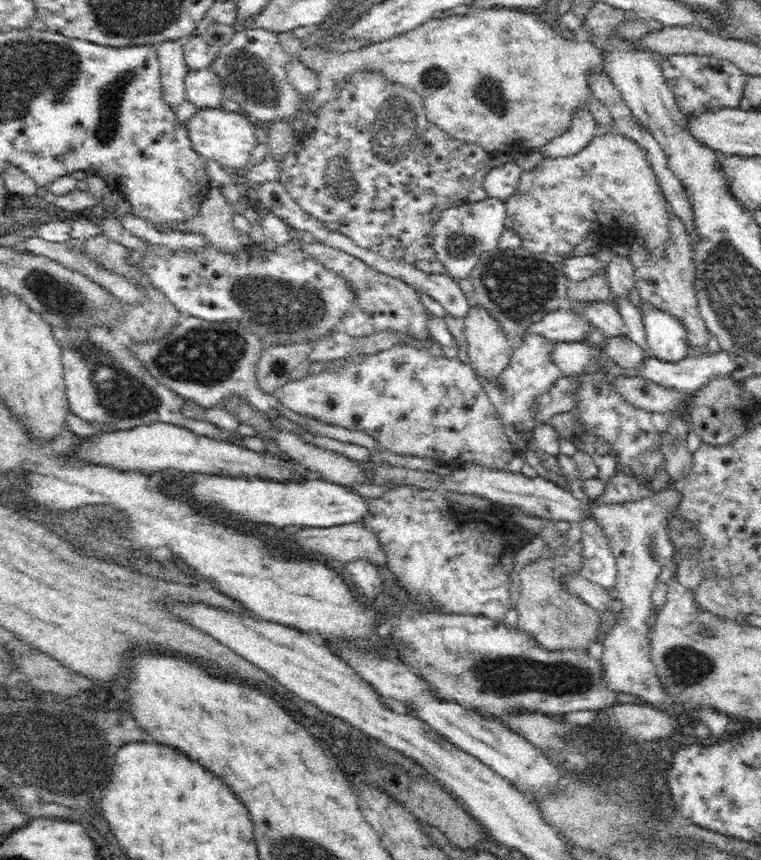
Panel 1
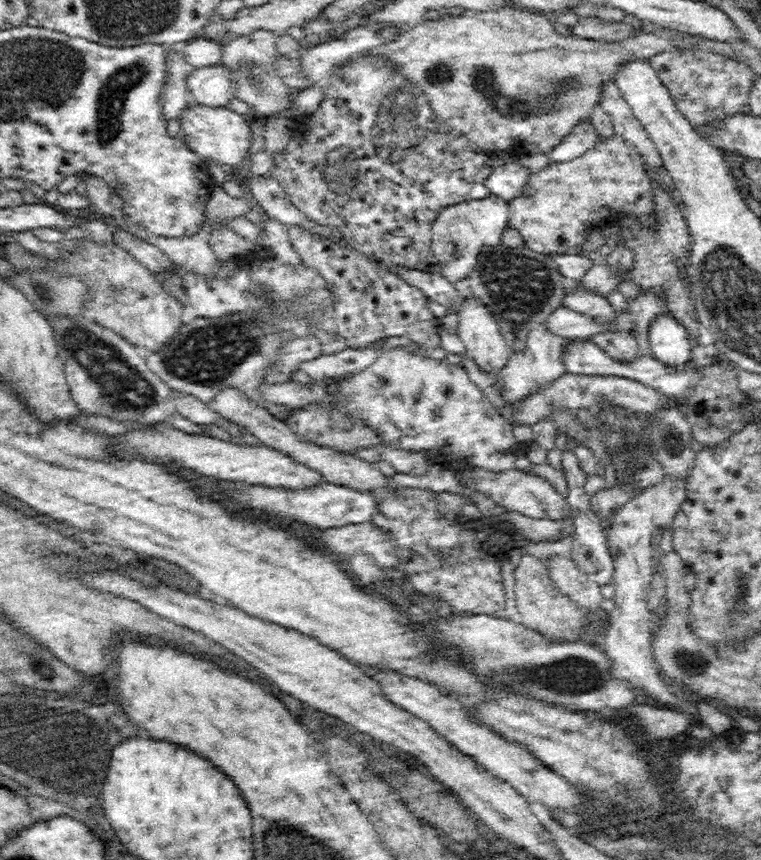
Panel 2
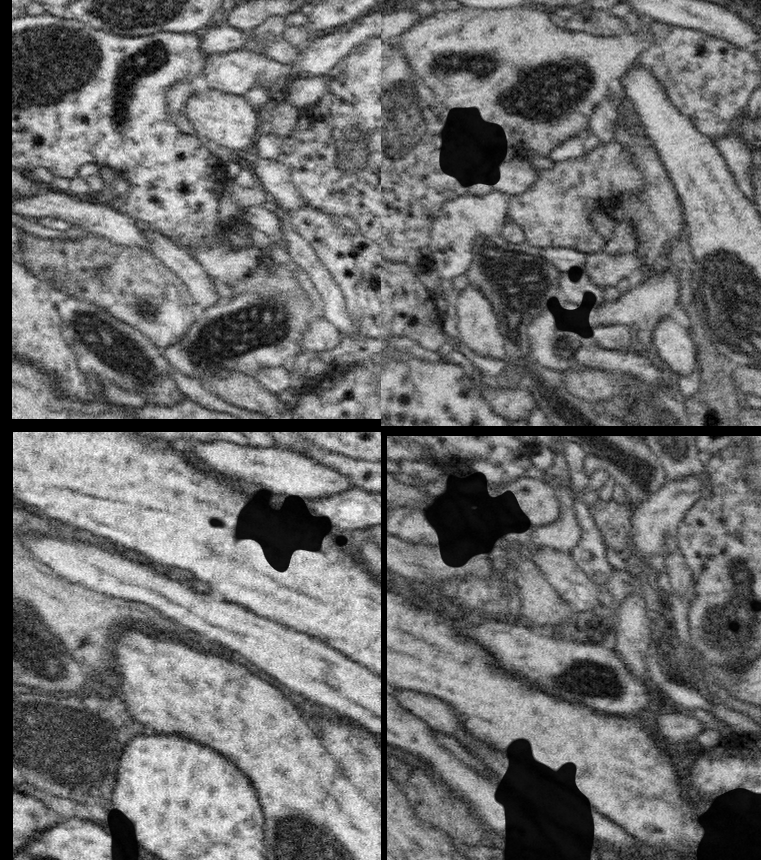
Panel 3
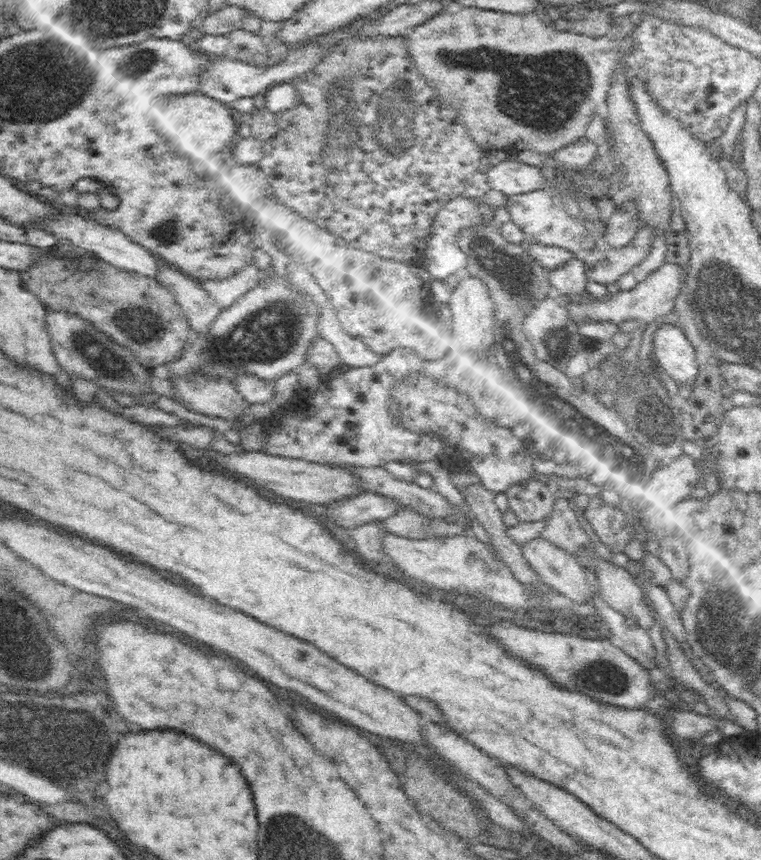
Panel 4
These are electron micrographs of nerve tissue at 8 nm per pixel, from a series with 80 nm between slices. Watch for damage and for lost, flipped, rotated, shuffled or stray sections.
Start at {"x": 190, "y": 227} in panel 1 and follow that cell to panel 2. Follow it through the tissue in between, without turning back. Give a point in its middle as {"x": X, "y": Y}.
{"x": 220, "y": 209}

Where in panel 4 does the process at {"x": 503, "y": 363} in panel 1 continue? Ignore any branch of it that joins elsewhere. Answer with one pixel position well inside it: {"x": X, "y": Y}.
{"x": 473, "y": 324}

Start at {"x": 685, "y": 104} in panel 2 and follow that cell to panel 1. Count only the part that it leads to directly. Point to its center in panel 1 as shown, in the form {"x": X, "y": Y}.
{"x": 699, "y": 83}

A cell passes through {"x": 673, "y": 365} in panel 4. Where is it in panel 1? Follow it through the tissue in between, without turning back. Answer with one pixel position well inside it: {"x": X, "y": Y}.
{"x": 664, "y": 333}

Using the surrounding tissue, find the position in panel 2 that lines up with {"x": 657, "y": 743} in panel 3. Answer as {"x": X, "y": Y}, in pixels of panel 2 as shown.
{"x": 651, "y": 737}

